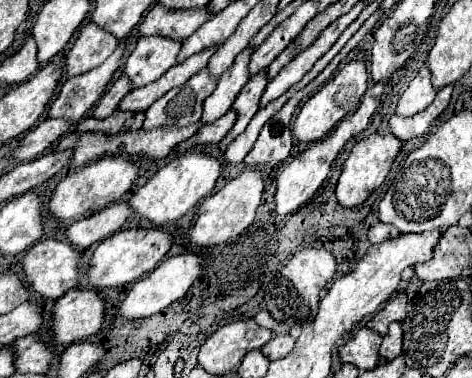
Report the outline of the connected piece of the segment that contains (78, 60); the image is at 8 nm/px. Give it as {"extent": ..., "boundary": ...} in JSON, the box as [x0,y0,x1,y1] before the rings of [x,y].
{"extent":[67,24,119,78],"boundary":[[[85,24],[79,30],[79,36],[67,54],[67,78],[97,68],[113,54],[117,44],[119,40],[103,28],[97,28],[95,24]]]}

